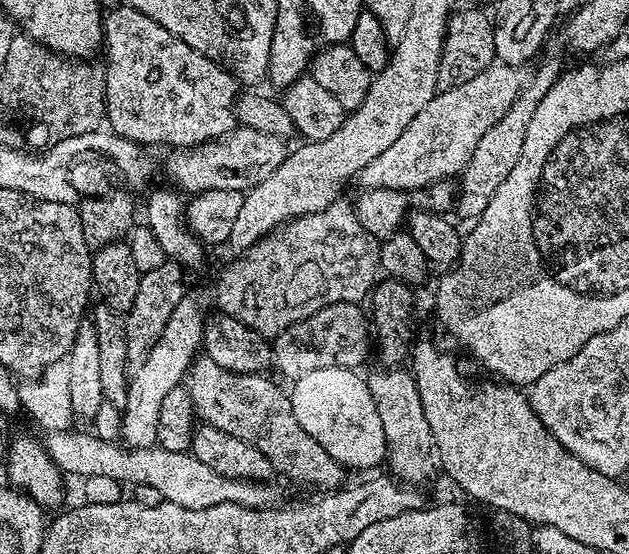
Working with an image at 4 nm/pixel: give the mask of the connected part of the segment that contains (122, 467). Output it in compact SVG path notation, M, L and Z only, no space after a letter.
M70 429L65 432L50 433L44 440L48 455L65 475L77 475L79 479L91 476L110 477L129 487L136 485L154 487L161 493L164 502L193 510L211 508L227 502L250 509L260 509L274 502L268 484L225 479L188 452L165 451L158 445L153 448L128 449L118 442L105 442L92 432L76 431Z

